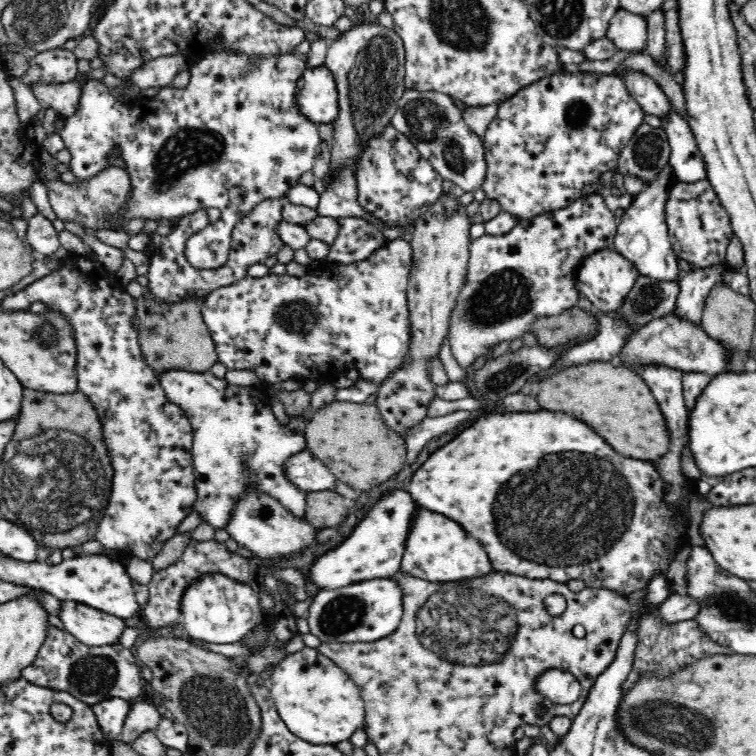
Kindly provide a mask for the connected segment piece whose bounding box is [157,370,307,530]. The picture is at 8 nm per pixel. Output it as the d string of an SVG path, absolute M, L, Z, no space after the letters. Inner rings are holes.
M166 370L157 376L165 390L166 398L186 413L193 428L194 439L191 455L197 490L193 510L196 514L200 514L201 522L207 522L216 530L225 528L232 518L232 508L236 506L238 498L244 494L246 488L259 490L275 498L298 519L305 518L306 493L290 482L284 473L284 462L296 452L302 452L307 448L306 439L304 439L305 422L302 415L290 416L288 424L282 426L270 407L271 398L264 382L247 387L232 385L226 379L218 378L210 371L194 373L185 370Z

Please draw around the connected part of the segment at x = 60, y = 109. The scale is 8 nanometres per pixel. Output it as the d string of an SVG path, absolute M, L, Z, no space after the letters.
M84 81L64 82L64 84L34 84L32 92L42 109L54 108L59 117L66 119L78 112L78 100L82 96Z

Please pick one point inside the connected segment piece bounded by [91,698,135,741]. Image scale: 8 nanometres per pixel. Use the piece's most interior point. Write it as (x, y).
(110, 714)

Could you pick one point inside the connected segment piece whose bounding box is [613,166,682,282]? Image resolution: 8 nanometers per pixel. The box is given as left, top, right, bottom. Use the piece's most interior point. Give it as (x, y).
(642, 237)

